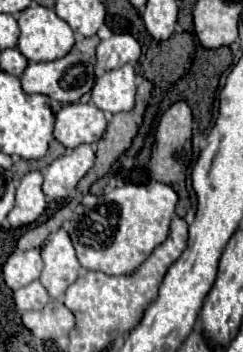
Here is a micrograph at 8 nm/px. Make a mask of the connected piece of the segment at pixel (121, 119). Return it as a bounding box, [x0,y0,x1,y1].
[78,80,152,194]

